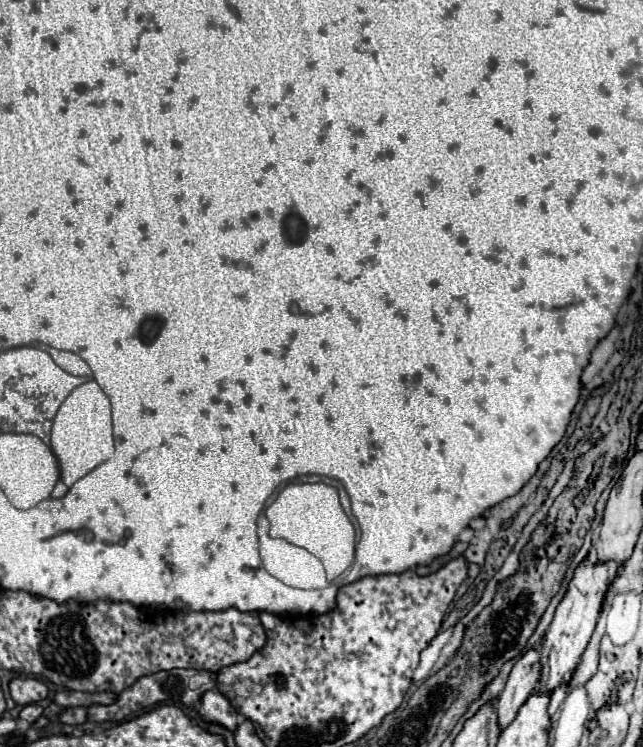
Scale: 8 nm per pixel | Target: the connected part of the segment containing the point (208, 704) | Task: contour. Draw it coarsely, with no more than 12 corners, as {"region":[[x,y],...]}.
{"region":[[219,691],[201,697],[199,713],[205,721],[221,723],[231,731],[239,713]]}

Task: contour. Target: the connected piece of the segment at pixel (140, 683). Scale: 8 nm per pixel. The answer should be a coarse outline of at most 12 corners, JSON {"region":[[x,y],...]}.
{"region":[[195,671],[139,677],[113,705],[89,705],[89,721],[123,721],[165,701],[193,705],[207,689],[187,689]]}

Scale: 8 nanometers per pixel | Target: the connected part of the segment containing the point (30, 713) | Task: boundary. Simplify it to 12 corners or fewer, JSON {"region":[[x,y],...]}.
{"region":[[37,703],[25,705],[19,717],[33,723],[41,713],[43,707]]}

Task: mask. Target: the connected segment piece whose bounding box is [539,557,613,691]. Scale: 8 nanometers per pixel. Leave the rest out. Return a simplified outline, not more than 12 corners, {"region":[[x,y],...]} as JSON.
{"region":[[585,557],[545,633],[541,689],[577,667],[613,563]]}

